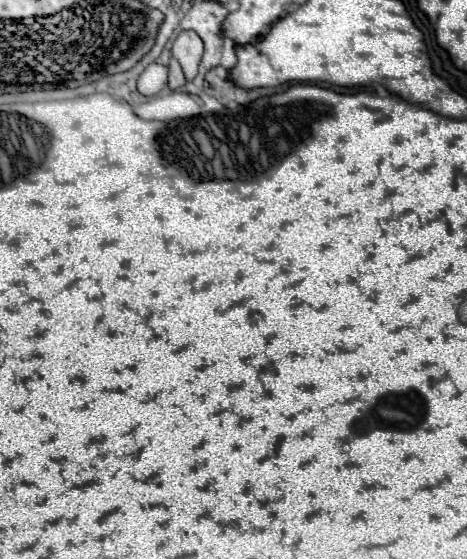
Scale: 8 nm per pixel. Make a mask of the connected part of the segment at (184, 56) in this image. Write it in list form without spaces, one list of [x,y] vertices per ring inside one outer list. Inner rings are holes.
[[[184,30],[176,36],[174,46],[172,46],[172,56],[180,62],[188,82],[194,80],[194,76],[198,74],[202,52],[204,52],[204,44],[196,32]]]

